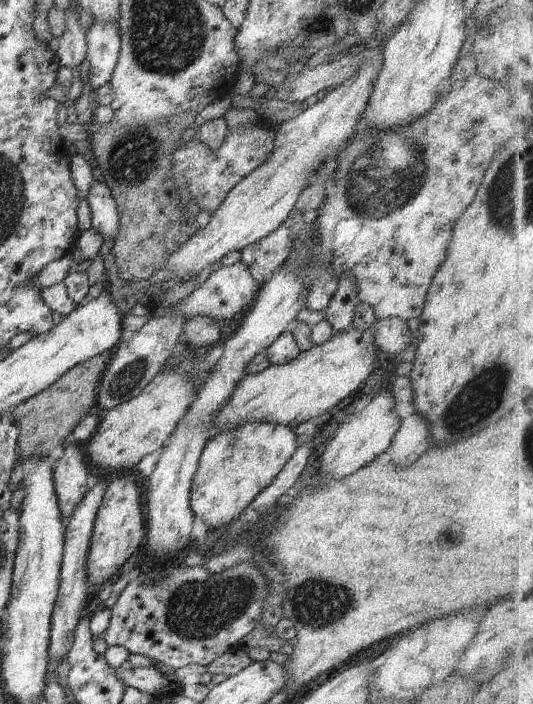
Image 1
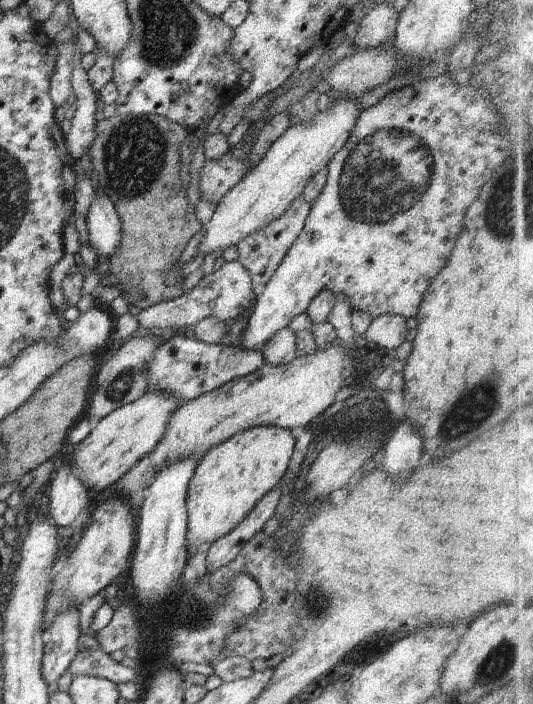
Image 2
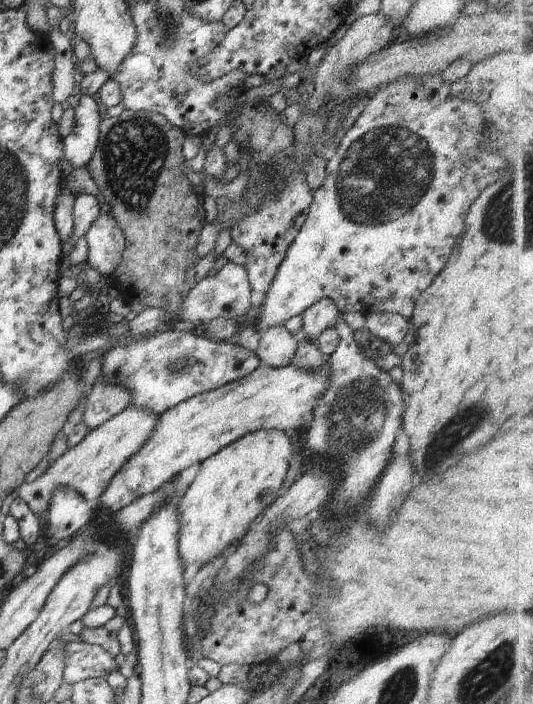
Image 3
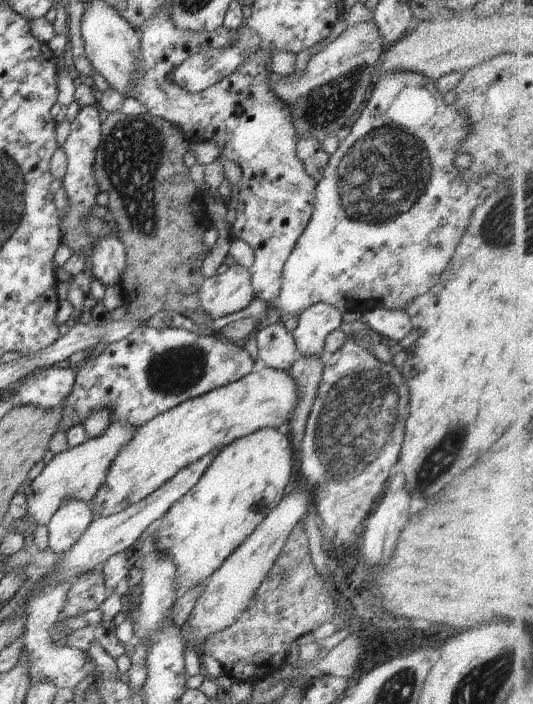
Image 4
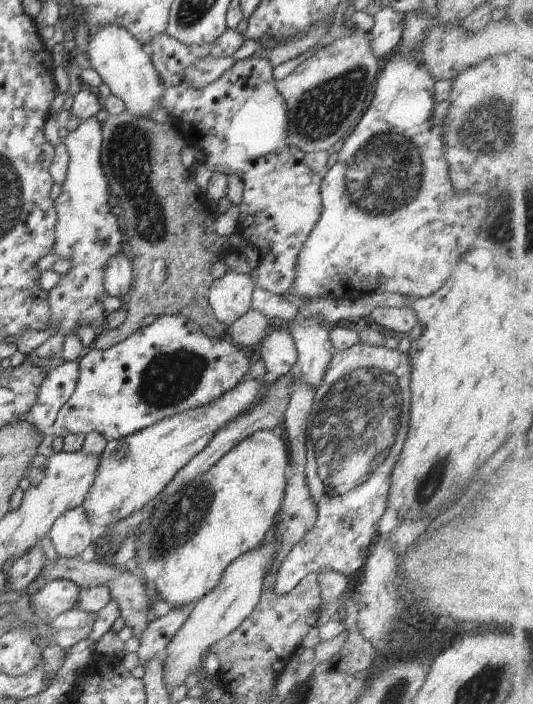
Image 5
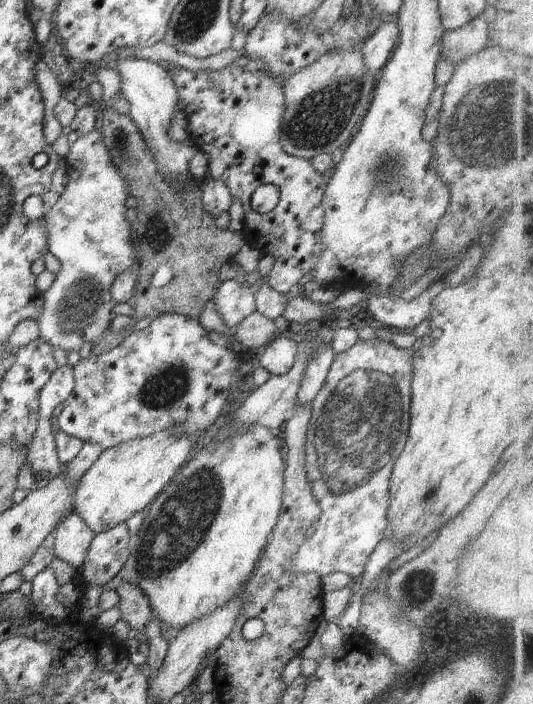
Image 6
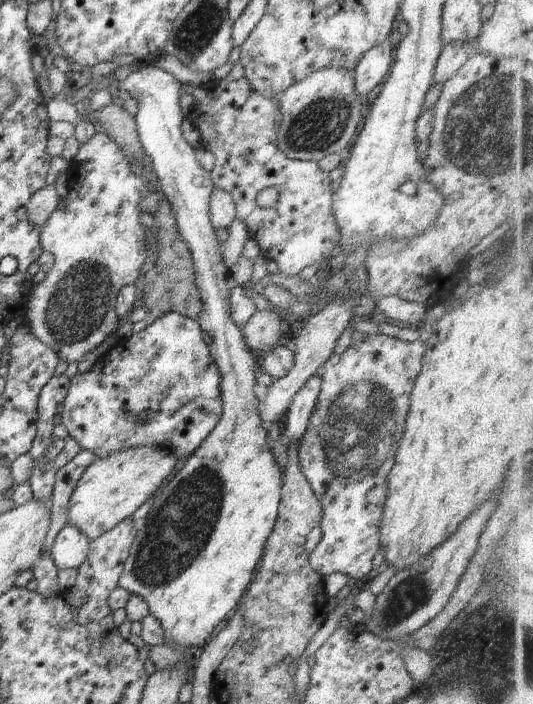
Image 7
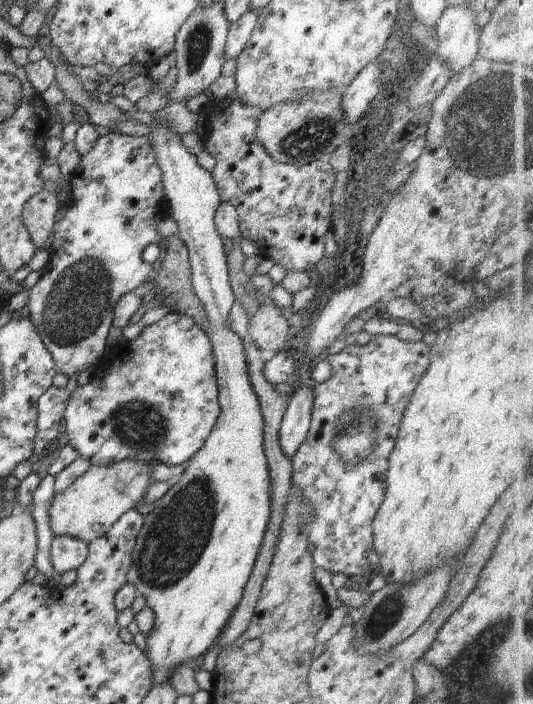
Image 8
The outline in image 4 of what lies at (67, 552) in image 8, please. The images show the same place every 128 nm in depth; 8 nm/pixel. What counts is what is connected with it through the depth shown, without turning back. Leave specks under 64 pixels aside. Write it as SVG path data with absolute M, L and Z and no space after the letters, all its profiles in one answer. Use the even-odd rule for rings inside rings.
M64 500L47 524L49 549L56 554L70 550L86 534L93 519L90 503Z

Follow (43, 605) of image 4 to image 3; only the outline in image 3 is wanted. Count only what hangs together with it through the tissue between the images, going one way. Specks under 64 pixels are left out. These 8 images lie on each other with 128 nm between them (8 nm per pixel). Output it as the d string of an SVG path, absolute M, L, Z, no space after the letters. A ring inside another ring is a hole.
M66 643L64 646L63 681L74 686L87 678L105 677L119 671L118 664L101 646L88 643Z

